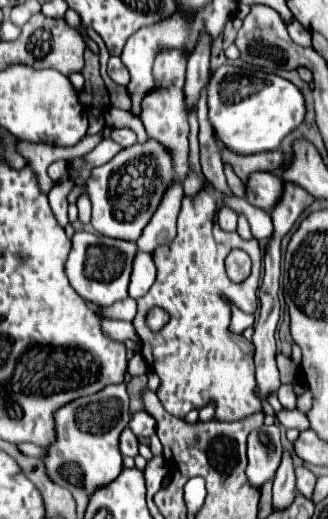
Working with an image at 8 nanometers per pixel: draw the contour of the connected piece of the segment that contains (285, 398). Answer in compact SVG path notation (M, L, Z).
M283 384L283 386L279 388L279 392L277 392L277 398L279 398L279 402L281 402L287 410L293 410L293 408L295 408L297 396L295 396L291 384Z

